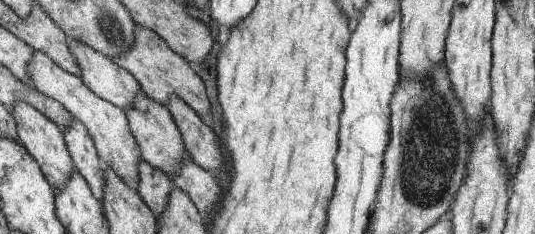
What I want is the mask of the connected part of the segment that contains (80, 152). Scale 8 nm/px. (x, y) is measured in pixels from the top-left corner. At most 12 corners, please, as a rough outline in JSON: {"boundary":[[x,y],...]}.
{"boundary":[[74,118],[64,134],[75,170],[101,199],[105,170]]}

